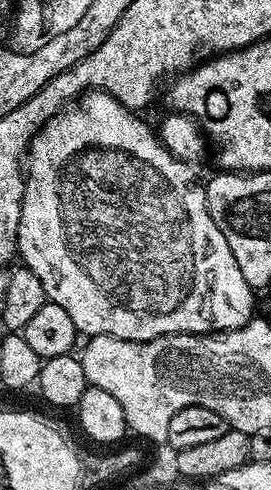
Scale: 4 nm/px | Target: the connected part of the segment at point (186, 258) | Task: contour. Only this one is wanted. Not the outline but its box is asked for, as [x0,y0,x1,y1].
[18,89,255,341]

